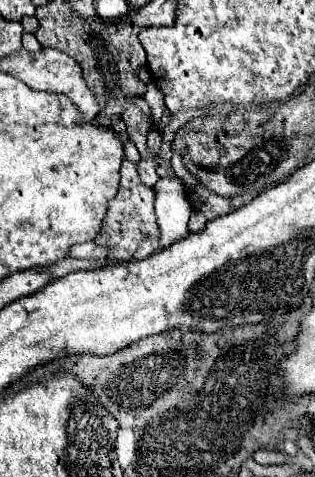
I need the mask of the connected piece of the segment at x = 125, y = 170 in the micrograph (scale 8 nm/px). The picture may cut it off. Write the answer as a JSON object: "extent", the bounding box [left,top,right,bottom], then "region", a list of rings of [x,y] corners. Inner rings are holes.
{"extent":[95,158,159,262],"region":[[[125,158],[121,162],[119,192],[109,202],[107,216],[101,224],[101,232],[95,236],[95,244],[109,248],[109,260],[117,260],[117,262],[131,260],[143,236],[147,236],[147,234],[157,236],[159,234],[155,212],[153,212],[153,200],[155,200],[153,188],[147,188],[147,186],[141,184],[139,174],[137,174],[137,166]]]}

